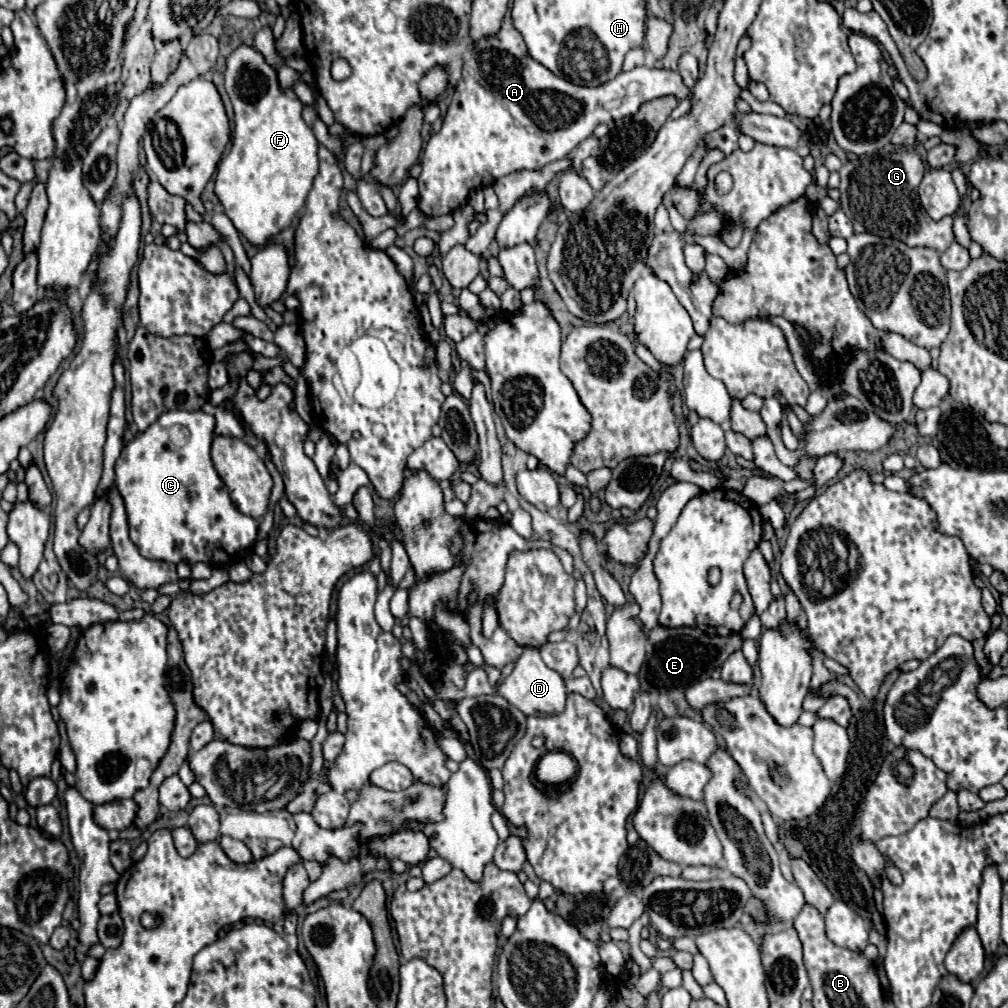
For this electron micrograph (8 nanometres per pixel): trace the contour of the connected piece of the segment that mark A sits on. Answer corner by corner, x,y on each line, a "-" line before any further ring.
506,16
500,32
496,32
496,36
484,36
484,40
476,40
464,58
462,78
454,88
442,128
440,132
430,136
424,148
424,156
420,160
422,172
418,176
420,184
418,208
424,212
424,216
452,214
454,210
466,204
472,188
492,186
498,178
510,172
536,170
568,156
584,138
588,138
594,132
594,128
600,122
632,116
648,100
668,94
682,100
690,96
690,92
692,90
684,86
678,72
646,66
634,68
630,72
620,72
614,80
596,88
576,86
564,78
554,76
548,68
532,60
530,54
526,52
522,34
512,26
510,16

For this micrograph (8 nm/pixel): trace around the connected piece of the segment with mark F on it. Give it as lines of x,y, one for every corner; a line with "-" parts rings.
250,46
236,48
226,66
226,92
234,106
234,138
228,156
222,158
216,172
214,194
224,206
224,214
232,220
236,230
254,246
264,246
278,232
288,228
304,206
306,196
312,188
312,180
318,174
318,140
310,126
302,120
304,104
298,100
294,90
280,90
276,70
264,62
262,54

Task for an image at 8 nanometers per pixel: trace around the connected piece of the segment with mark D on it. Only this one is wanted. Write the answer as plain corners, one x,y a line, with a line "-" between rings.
524,648
522,656
514,664
514,670
498,688
498,694
504,696
512,706
522,710
526,716
556,714
556,712
562,712
564,704
566,704
564,678
556,670
552,670
544,664
544,660
540,658
536,648

